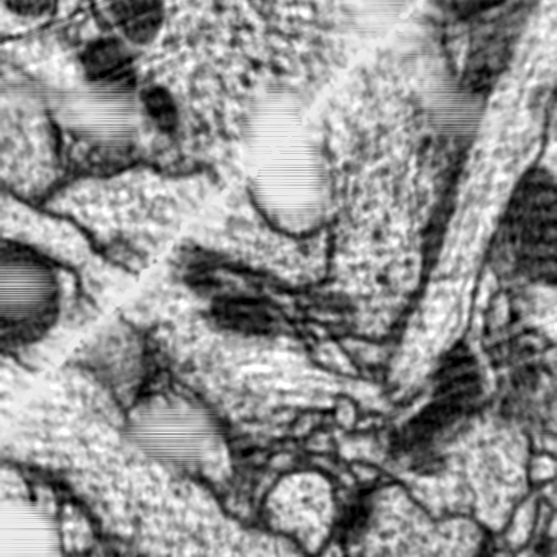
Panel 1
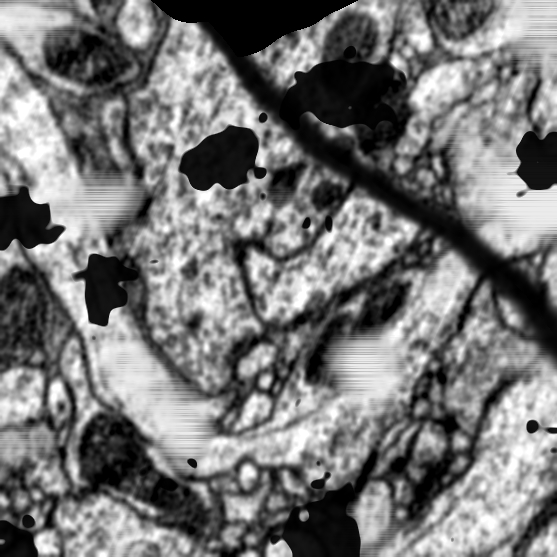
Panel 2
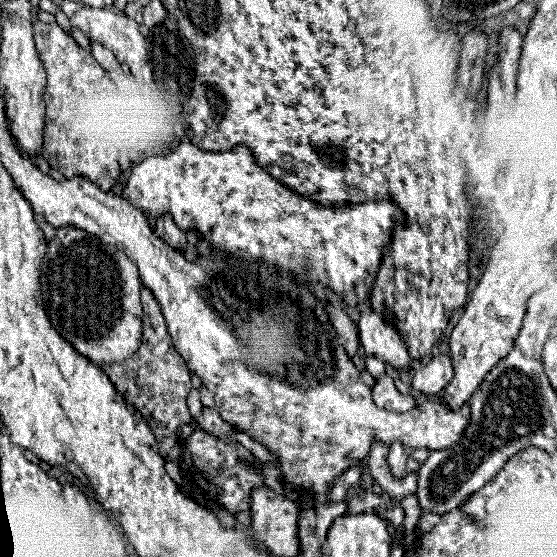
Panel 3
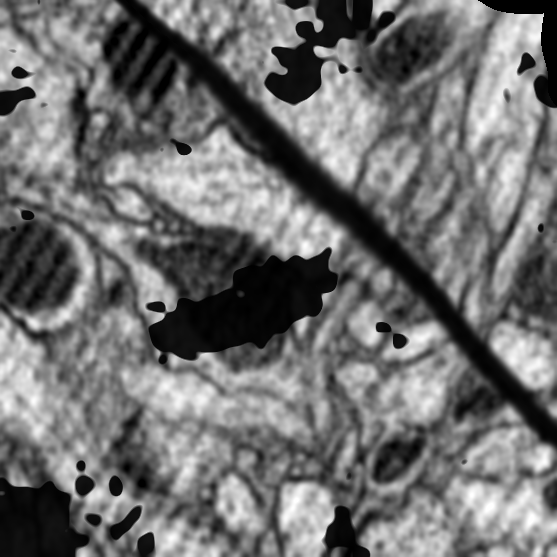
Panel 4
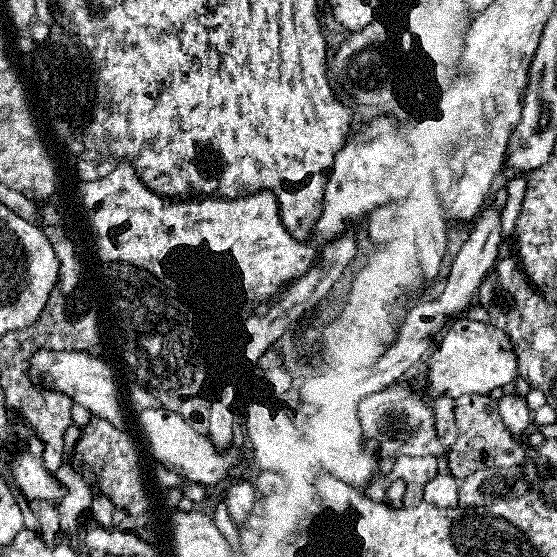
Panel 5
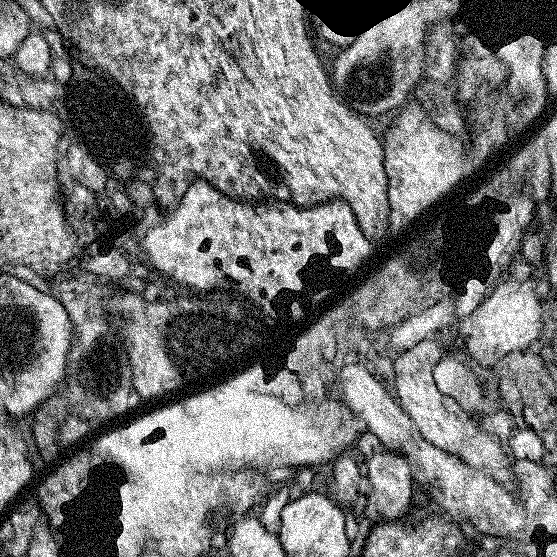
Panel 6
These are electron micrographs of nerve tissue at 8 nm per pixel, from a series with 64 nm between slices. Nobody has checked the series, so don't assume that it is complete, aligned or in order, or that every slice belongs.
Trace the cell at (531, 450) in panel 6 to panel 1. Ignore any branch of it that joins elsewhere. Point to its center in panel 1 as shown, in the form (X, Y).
(544, 468)

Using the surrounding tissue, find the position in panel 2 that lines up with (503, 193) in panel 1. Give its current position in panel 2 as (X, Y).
(56, 273)

